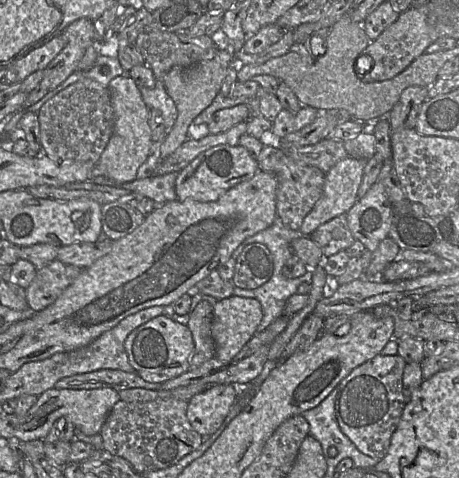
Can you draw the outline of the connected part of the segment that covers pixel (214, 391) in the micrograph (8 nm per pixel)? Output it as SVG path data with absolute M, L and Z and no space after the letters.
M214 384L193 396L187 407L187 418L203 437L214 434L222 425L239 397L234 384Z

